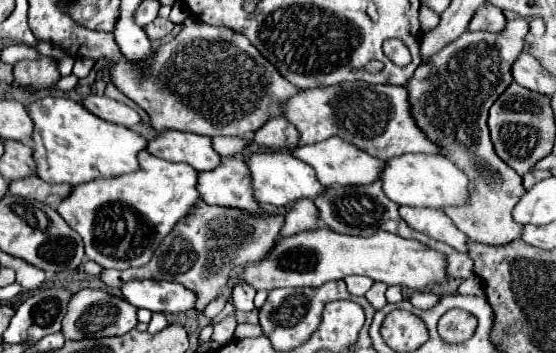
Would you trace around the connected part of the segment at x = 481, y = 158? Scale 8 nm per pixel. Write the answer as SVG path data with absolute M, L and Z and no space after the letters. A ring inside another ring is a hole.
M518 17L514 21L508 21L504 33L488 33L488 31L476 31L476 33L472 33L472 31L466 31L458 41L446 45L440 53L436 53L436 57L432 57L430 63L420 65L416 69L416 73L412 75L412 79L408 81L412 115L414 115L416 123L420 125L420 129L432 141L436 141L440 147L446 149L448 159L452 163L460 165L460 169L464 169L464 173L470 179L470 185L472 185L472 201L468 201L468 205L462 205L458 209L444 209L444 211L446 211L448 217L452 217L452 221L456 223L456 227L460 231L464 231L470 241L476 241L476 243L508 245L508 243L520 239L522 237L522 229L524 229L522 225L518 225L512 219L512 209L520 201L520 197L524 195L522 177L516 171L512 171L494 153L486 119L488 119L490 105L512 83L510 67L518 59L518 55L522 53L522 47L526 43L526 33L528 33L528 19L522 19L522 17Z

